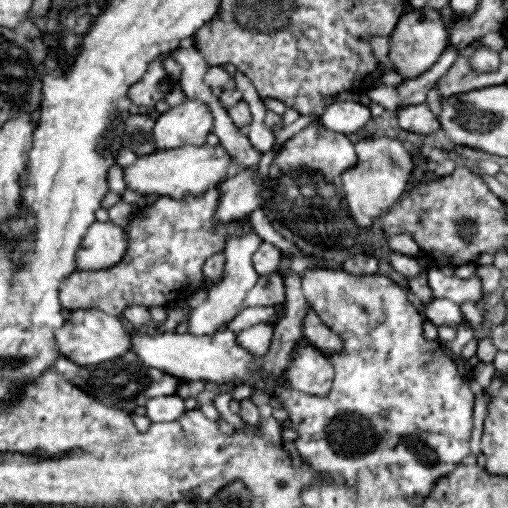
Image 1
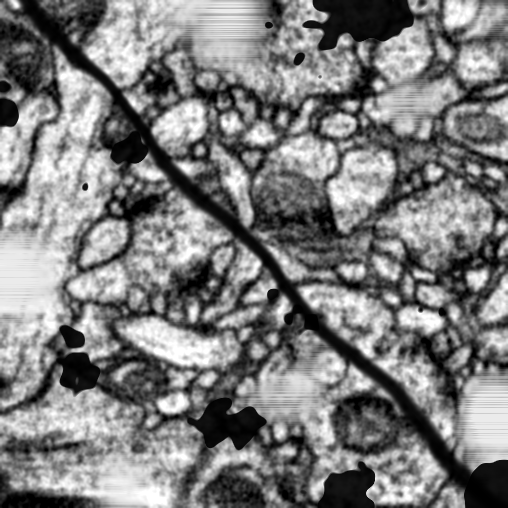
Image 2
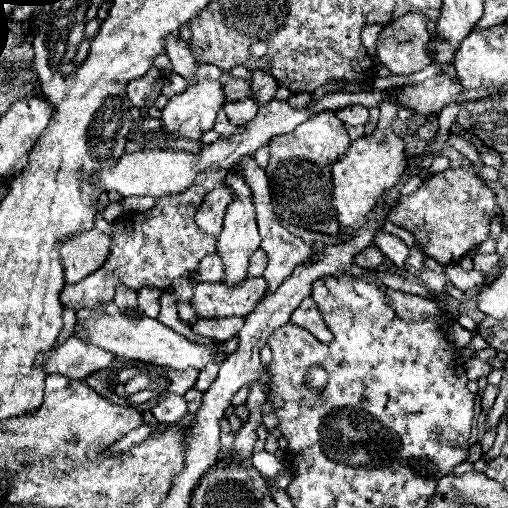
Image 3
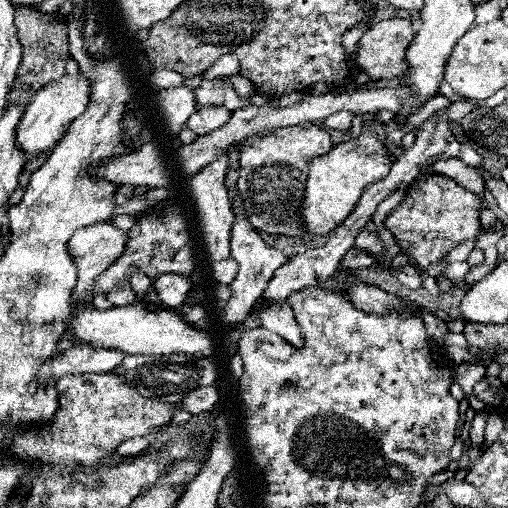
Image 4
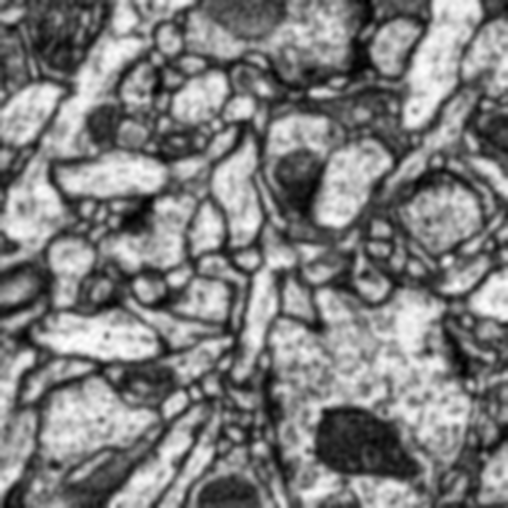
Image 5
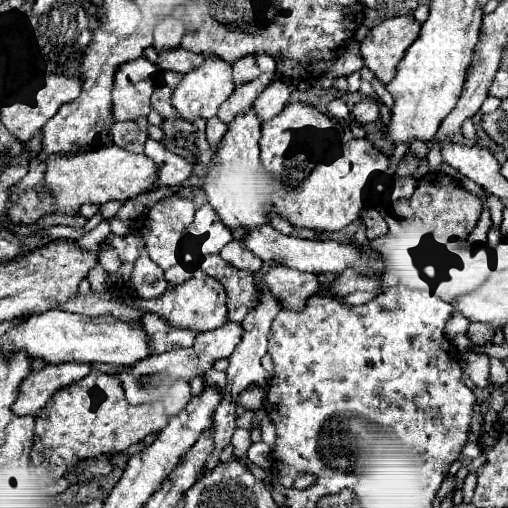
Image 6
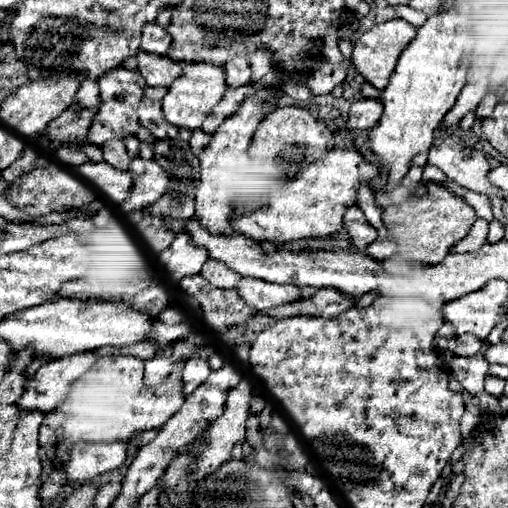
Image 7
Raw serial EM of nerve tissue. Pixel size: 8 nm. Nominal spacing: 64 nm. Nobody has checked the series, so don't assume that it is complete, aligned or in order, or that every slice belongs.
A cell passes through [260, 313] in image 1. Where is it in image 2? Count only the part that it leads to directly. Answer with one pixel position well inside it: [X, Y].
[242, 318]

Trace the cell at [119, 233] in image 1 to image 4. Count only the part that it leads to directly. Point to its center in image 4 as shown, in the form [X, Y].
[96, 247]

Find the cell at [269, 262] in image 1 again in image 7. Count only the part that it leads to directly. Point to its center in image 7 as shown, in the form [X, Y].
[217, 273]

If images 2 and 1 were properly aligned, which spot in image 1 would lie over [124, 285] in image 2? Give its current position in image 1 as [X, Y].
[116, 292]

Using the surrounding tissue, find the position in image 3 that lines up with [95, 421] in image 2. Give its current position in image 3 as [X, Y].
[87, 428]

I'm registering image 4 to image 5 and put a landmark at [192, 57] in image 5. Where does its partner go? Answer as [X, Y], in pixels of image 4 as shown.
[156, 68]

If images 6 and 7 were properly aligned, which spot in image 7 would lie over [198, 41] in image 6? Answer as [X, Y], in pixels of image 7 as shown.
[186, 53]

